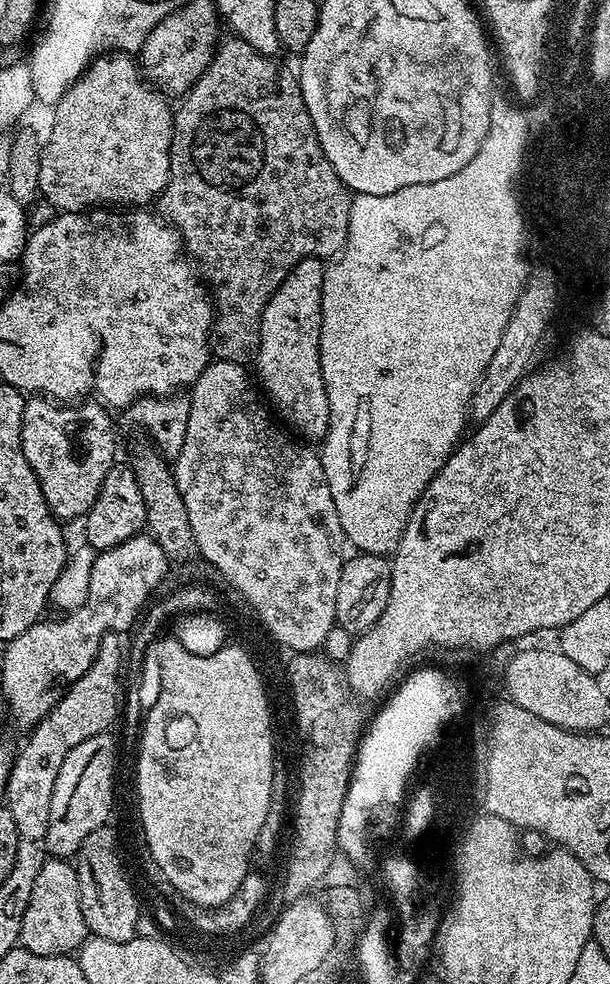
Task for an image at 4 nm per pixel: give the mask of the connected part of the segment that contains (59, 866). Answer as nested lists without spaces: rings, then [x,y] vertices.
[[[64,858],[45,860],[42,870],[38,870],[38,878],[34,878],[30,906],[22,914],[19,947],[39,956],[67,956],[82,947],[89,936],[86,918],[82,918],[75,867]]]

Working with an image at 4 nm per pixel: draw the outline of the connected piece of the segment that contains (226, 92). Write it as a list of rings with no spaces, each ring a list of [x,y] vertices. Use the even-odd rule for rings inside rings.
[[[239,38],[225,39],[223,43],[217,47],[216,55],[208,63],[208,69],[205,70],[196,80],[195,84],[188,89],[186,95],[183,97],[181,108],[177,107],[174,112],[174,119],[172,121],[172,149],[170,150],[170,175],[168,176],[168,185],[164,187],[163,192],[158,197],[158,204],[161,204],[162,215],[177,232],[180,233],[187,255],[194,261],[195,267],[198,269],[199,275],[206,281],[207,287],[210,289],[210,295],[214,301],[214,323],[210,333],[210,352],[217,360],[225,360],[226,362],[234,362],[235,364],[243,364],[245,366],[251,365],[255,361],[258,350],[260,349],[260,331],[262,330],[262,314],[266,310],[266,302],[270,302],[270,298],[274,294],[274,290],[278,290],[278,286],[286,278],[286,274],[290,274],[290,270],[300,260],[305,260],[308,256],[315,256],[317,258],[335,257],[337,253],[343,249],[344,245],[348,243],[348,227],[350,226],[350,210],[352,209],[352,196],[349,193],[347,186],[345,186],[338,178],[338,174],[334,170],[334,166],[330,166],[330,162],[326,158],[326,154],[322,150],[322,146],[318,142],[318,134],[314,130],[314,122],[310,122],[310,114],[306,110],[306,102],[302,98],[302,90],[300,89],[299,79],[295,75],[292,76],[288,72],[283,72],[275,63],[277,62],[271,56],[264,56],[258,50],[254,50],[254,46],[250,46],[244,40]]]

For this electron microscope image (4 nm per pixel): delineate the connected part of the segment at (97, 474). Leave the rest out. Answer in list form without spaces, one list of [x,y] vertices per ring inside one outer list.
[[[40,394],[24,401],[22,450],[42,486],[52,515],[61,522],[87,517],[106,474],[114,467],[116,428],[111,415],[113,413],[100,402],[65,406]]]

